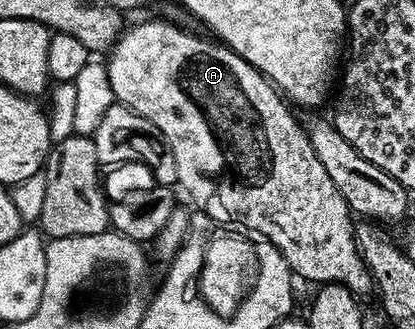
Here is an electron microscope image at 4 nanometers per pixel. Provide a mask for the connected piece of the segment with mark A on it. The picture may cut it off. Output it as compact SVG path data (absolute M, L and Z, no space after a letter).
M164 19L145 21L142 25L135 26L134 29L126 28L108 54L109 59L107 57L111 90L114 92L116 100L129 109L133 109L139 115L143 115L165 137L165 142L169 144L170 151L175 155L177 185L180 188L185 188L186 195L212 220L225 223L233 219L229 217L237 216L241 220L238 222L244 228L262 233L281 252L283 259L287 259L290 270L300 280L302 277L305 281L346 285L351 292L358 295L364 295L368 289L370 292L374 288L373 276L369 273L369 266L361 258L360 249L357 248L354 214L351 212L349 204L343 199L343 195L339 195L335 183L331 183L331 178L327 176L327 170L323 168L323 163L319 163L319 155L315 155L315 147L311 147L302 122L293 118L292 111L294 112L294 110L287 104L286 98L278 92L268 77L262 75L255 67L251 67L251 63L243 60L238 53L233 53L216 40L204 41L203 38L188 33L189 31L188 28L174 25L172 21Z

